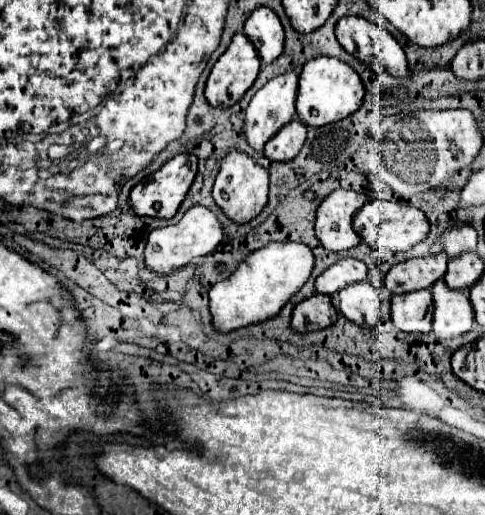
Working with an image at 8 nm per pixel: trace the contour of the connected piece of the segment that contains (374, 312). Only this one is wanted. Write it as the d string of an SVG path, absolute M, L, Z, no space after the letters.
M368 279L340 289L340 311L358 325L376 327L380 317L380 299Z

